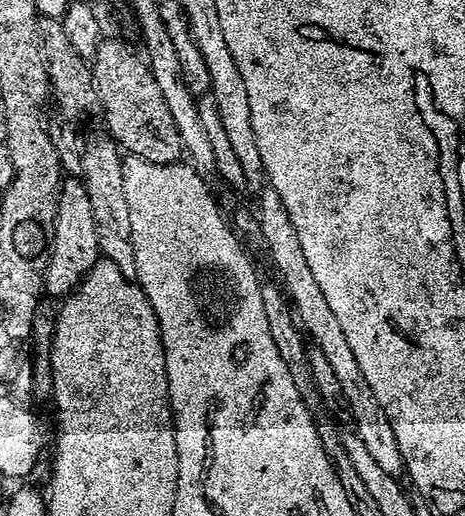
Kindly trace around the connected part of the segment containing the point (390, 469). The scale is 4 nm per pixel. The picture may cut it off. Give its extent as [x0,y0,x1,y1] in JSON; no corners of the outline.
[254,185,405,477]

